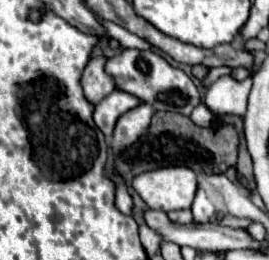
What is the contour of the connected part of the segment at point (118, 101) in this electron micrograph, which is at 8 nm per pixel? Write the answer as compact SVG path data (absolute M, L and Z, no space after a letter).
M113 91L111 95L107 95L101 103L95 105L93 111L93 121L97 125L97 129L105 135L111 137L113 133L113 125L119 119L119 115L123 115L125 111L133 109L135 105L139 105L139 99L133 99L133 95L125 95L125 91Z

